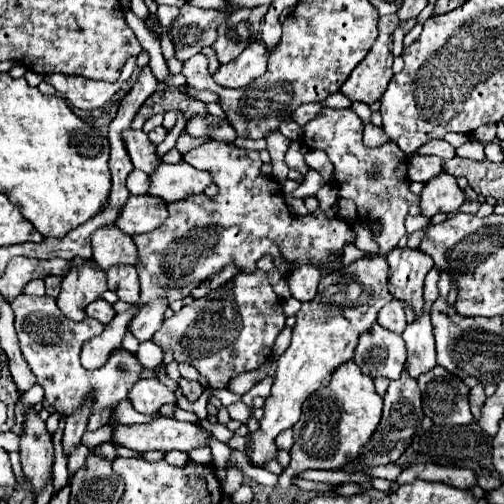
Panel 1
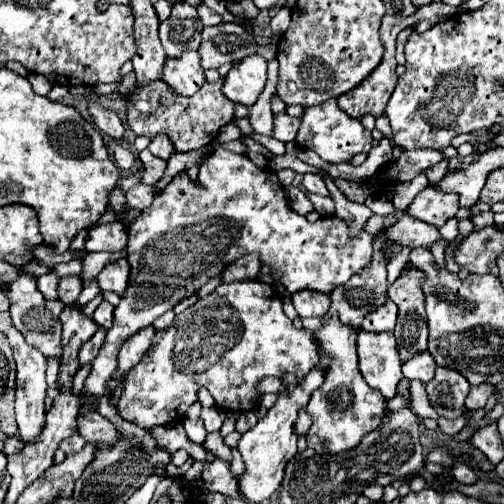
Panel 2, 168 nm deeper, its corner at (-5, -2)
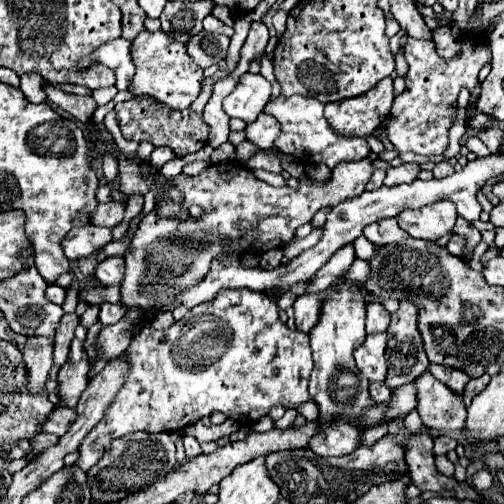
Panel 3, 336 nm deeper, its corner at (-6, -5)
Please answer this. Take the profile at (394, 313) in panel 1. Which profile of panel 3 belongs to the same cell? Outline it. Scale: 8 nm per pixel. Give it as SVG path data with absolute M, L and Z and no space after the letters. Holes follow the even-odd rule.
M370 302L366 306L366 334L378 334L388 330L390 312L380 302Z

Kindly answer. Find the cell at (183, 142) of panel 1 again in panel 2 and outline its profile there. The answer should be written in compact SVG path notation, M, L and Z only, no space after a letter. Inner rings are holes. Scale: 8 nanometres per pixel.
M223 77L215 83L205 81L205 85L199 89L199 93L183 99L183 97L171 97L171 91L161 81L151 81L147 85L139 85L127 99L129 129L135 135L145 135L149 139L153 139L159 133L165 133L165 135L169 135L169 139L173 141L177 151L187 153L193 149L201 149L217 137L219 129L225 123L229 123L235 113L231 101L227 101L227 97L223 97L221 87L223 87Z

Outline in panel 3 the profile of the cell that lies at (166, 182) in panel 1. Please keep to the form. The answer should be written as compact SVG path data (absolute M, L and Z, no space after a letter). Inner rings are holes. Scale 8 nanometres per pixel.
M108 202L108 204L100 204L96 208L96 212L92 214L92 224L94 226L106 226L106 228L114 228L122 222L126 212L126 202Z

